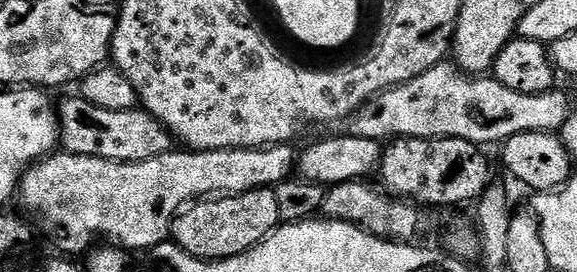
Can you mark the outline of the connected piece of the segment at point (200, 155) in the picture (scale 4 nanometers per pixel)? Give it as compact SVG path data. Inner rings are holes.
M280 144L232 150L175 148L169 154L140 162L114 162L97 156L56 152L30 166L19 179L17 202L19 198L23 205L22 213L36 227L43 226L44 232L64 250L60 250L64 255L86 255L96 245L95 238L108 238L111 241L108 243L128 252L146 252L171 238L171 223L175 221L180 208L208 196L244 194L274 188L288 181L297 170L297 150L293 147L291 144Z

